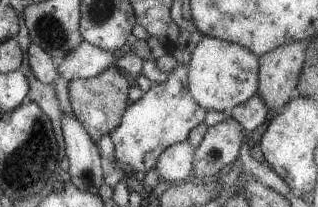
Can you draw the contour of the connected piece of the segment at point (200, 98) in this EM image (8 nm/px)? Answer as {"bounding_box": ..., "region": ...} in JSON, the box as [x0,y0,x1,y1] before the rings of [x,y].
{"bounding_box":[187,36,259,113],"region":[[[204,36],[192,53],[187,73],[192,100],[206,110],[229,113],[258,94],[259,56],[238,43]]]}

